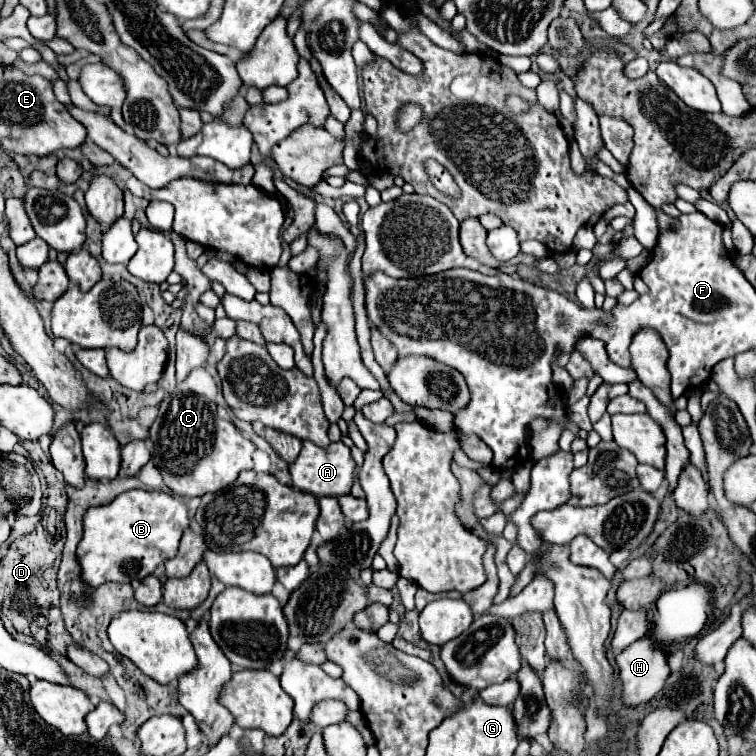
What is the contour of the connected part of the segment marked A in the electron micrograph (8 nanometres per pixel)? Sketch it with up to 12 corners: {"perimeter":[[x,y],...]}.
{"perimeter":[[302,442],[292,486],[314,496],[350,494],[356,462],[342,442]]}

